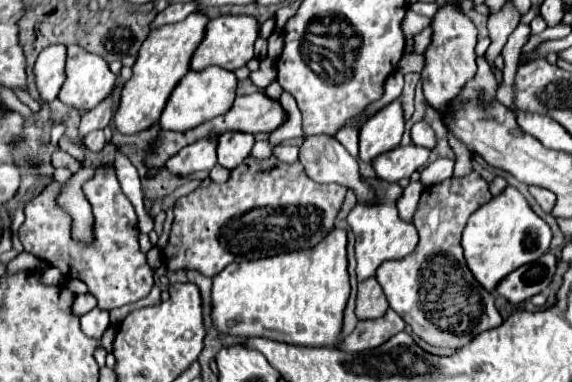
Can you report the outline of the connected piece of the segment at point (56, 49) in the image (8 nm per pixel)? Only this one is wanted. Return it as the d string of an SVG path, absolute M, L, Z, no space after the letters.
M54 44L40 52L34 64L34 74L36 74L36 86L38 86L38 92L42 94L42 100L52 102L58 96L66 80L64 66L66 66L66 46L64 44Z

